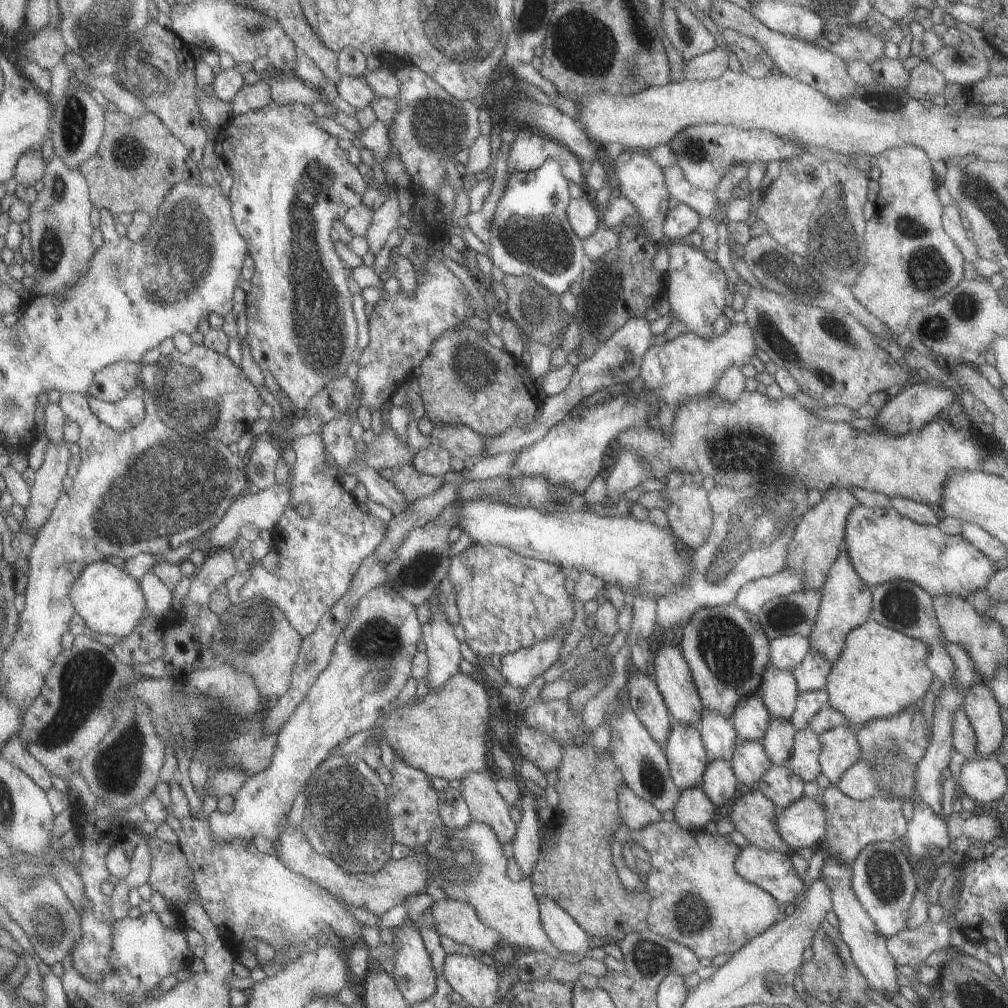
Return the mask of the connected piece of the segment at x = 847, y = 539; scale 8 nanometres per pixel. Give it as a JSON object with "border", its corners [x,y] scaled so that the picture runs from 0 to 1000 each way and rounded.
{"border":[[[851,500],[844,505],[839,517],[835,545],[841,549],[846,563],[863,584],[893,574],[909,578],[926,592],[941,589],[957,594],[967,585],[976,586],[989,566],[986,564],[985,558],[974,547],[966,544],[954,531],[938,531],[931,522],[908,519],[885,503],[859,503]]]}

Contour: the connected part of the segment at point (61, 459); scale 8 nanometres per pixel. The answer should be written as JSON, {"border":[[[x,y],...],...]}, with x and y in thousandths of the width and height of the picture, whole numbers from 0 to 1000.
{"border":[[[69,438],[50,439],[47,455],[36,467],[36,478],[31,489],[33,495],[26,504],[23,527],[38,536],[40,527],[55,509],[58,497],[65,487],[63,476],[68,472],[72,452]]]}

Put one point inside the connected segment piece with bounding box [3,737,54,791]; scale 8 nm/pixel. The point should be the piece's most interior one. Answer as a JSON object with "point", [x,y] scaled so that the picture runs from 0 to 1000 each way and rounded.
{"point":[16,745]}

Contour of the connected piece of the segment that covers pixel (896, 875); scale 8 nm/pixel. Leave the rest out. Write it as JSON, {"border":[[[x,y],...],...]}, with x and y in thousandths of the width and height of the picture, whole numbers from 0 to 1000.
{"border":[[[869,834],[860,837],[844,857],[846,865],[844,878],[850,894],[857,900],[869,921],[883,931],[897,923],[909,881],[905,859],[897,842],[891,842],[883,834]]]}

